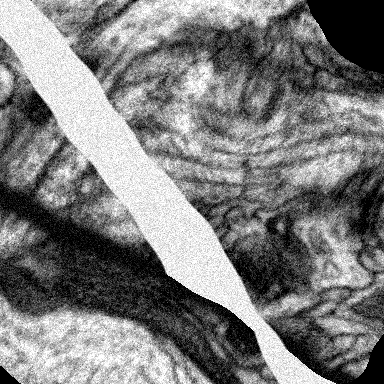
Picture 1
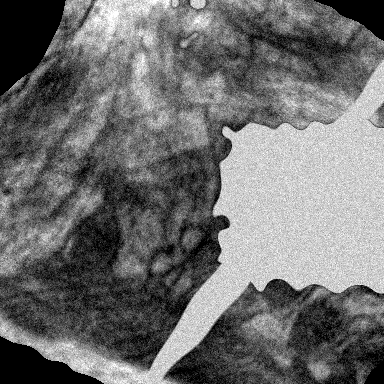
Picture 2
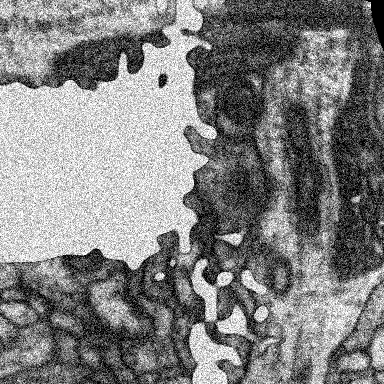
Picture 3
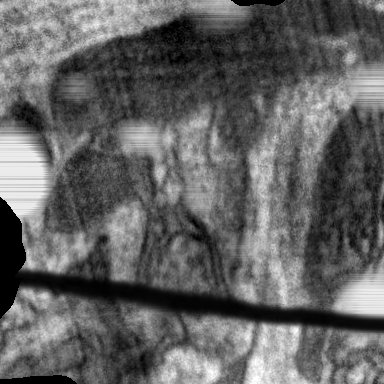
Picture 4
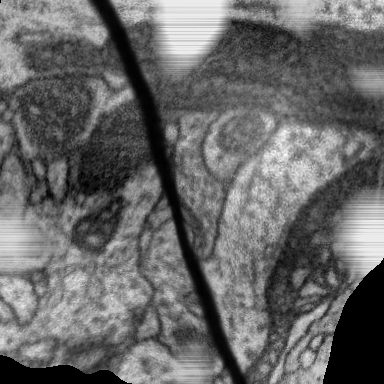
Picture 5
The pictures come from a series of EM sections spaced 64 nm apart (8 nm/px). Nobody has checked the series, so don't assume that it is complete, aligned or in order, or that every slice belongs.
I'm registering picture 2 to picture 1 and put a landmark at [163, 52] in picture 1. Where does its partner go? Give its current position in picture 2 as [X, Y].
[112, 55]

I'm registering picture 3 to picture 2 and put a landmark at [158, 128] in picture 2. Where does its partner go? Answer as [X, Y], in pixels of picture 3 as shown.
[232, 224]

